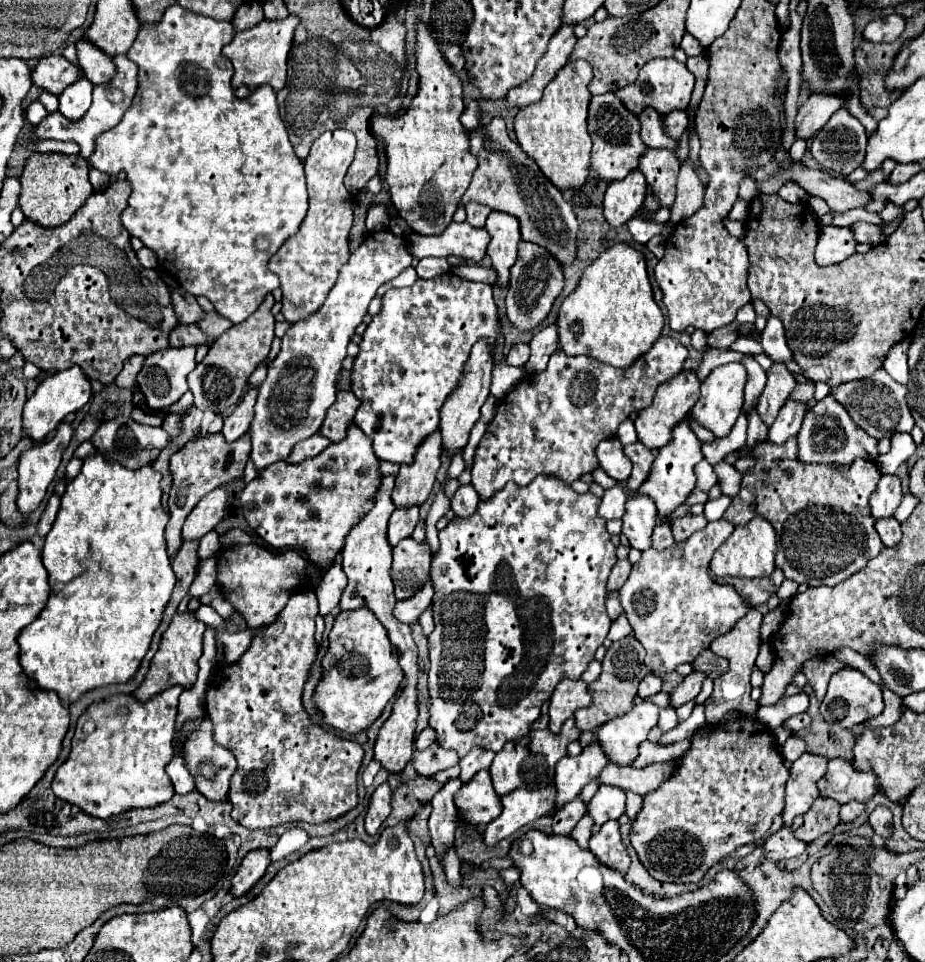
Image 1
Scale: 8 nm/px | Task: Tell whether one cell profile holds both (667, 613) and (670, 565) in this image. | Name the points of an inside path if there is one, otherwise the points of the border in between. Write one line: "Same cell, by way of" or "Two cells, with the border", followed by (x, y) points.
Same cell, by way of (663, 611)

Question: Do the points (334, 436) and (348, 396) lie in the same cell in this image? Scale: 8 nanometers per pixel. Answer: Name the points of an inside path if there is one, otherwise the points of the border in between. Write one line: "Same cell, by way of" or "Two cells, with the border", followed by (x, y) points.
Same cell, by way of (343, 417)

